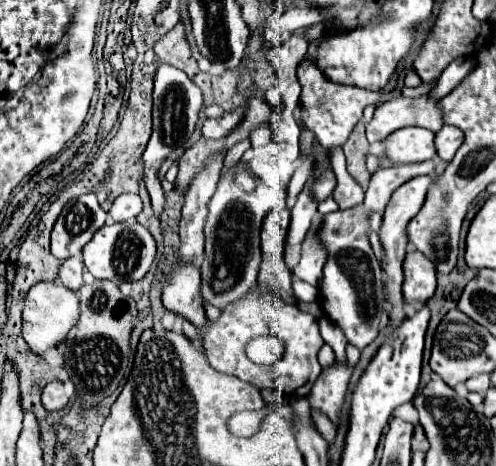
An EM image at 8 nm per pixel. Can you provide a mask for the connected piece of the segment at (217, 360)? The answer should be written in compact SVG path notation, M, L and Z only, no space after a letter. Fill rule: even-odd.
M259 286L251 288L237 302L231 302L229 306L225 306L217 320L207 320L205 334L201 340L203 340L205 358L209 366L215 368L217 372L237 376L257 388L273 388L297 398L307 396L315 378L319 376L321 366L317 362L317 352L325 344L319 334L317 320L311 314L305 314L297 306L283 302L271 290L259 290ZM263 334L275 334L285 342L283 360L279 360L273 366L253 364L245 356L245 344L251 338L263 336Z

